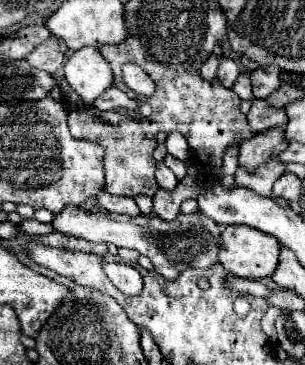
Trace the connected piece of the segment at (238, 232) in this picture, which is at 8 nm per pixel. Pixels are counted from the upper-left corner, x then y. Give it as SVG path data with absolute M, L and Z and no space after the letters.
M229 225L221 233L221 251L219 251L219 263L223 269L235 277L245 277L245 279L263 279L273 275L279 263L279 251L281 243L273 239L271 235L265 235L257 229L245 227L245 225Z

